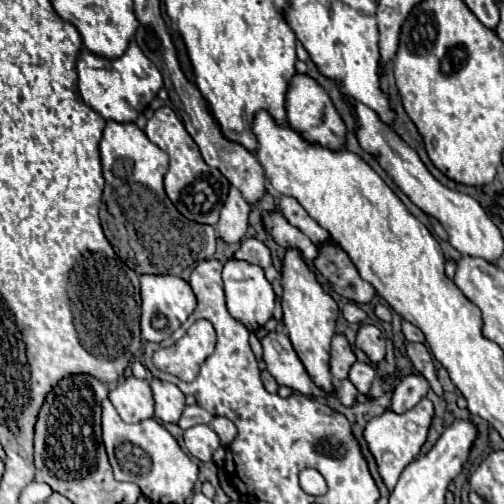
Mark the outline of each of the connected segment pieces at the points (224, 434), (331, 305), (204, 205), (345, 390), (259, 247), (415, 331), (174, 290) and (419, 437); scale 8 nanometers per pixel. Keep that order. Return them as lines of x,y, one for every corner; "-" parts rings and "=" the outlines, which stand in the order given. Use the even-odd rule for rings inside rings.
213,417
213,421
209,423
209,427
219,435
221,447
227,447
235,439
235,435
237,435
237,427
227,417
=
287,249
283,267
281,267
281,283
283,283
283,321
287,327
287,335
293,343
293,349
297,351
303,367
307,369
311,381
323,389
325,393
333,393
333,375
329,371
329,347
331,347
331,337
335,335
335,321
339,317
339,307
323,291
323,287
317,283
315,273
305,265
301,259
299,251
=
167,105
157,109
155,115
147,121
145,133
159,149
163,149
169,155
169,171
165,175
165,193
171,199
171,203
177,207
177,211
189,221
215,225
219,221
219,211
227,199
229,183
219,169
213,169
203,161
197,143
191,139
191,135
183,127
183,121
179,119
179,115
=
343,381
341,387
339,387
333,395
335,395
335,399
337,399
339,403
343,403
343,405
353,405
353,403
355,403
355,397
357,397
357,389
353,387
351,381
=
245,239
245,241
241,241
241,245
233,253
233,257
235,259
243,259
247,263
255,263
255,265
259,265
263,269
267,269
271,265
271,251
259,239
=
403,321
403,333
405,333
405,339
407,341
425,341
425,335
423,331
419,331
419,327
=
141,275
141,333
143,339
161,343
195,311
195,293
191,285
177,275
=
423,397
411,411
405,413
393,413
393,411
385,411
383,415
371,419
365,427
365,439
369,443
369,449
373,453
373,457
377,459
377,467
379,473
385,481
385,485
389,487
389,491
395,487
401,471
419,455
423,443
427,441
427,433
431,427
431,419
433,419
433,403

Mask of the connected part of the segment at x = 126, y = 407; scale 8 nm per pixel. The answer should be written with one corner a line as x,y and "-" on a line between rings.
127,377
109,391
109,401
125,423
141,423
153,417
153,393
145,379

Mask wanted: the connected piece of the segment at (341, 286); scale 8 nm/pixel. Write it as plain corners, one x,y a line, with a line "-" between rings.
337,243
319,247
319,255
313,259
313,265
317,273
331,281
333,291
341,297
353,303
369,303
375,297
375,287
359,277
353,261

